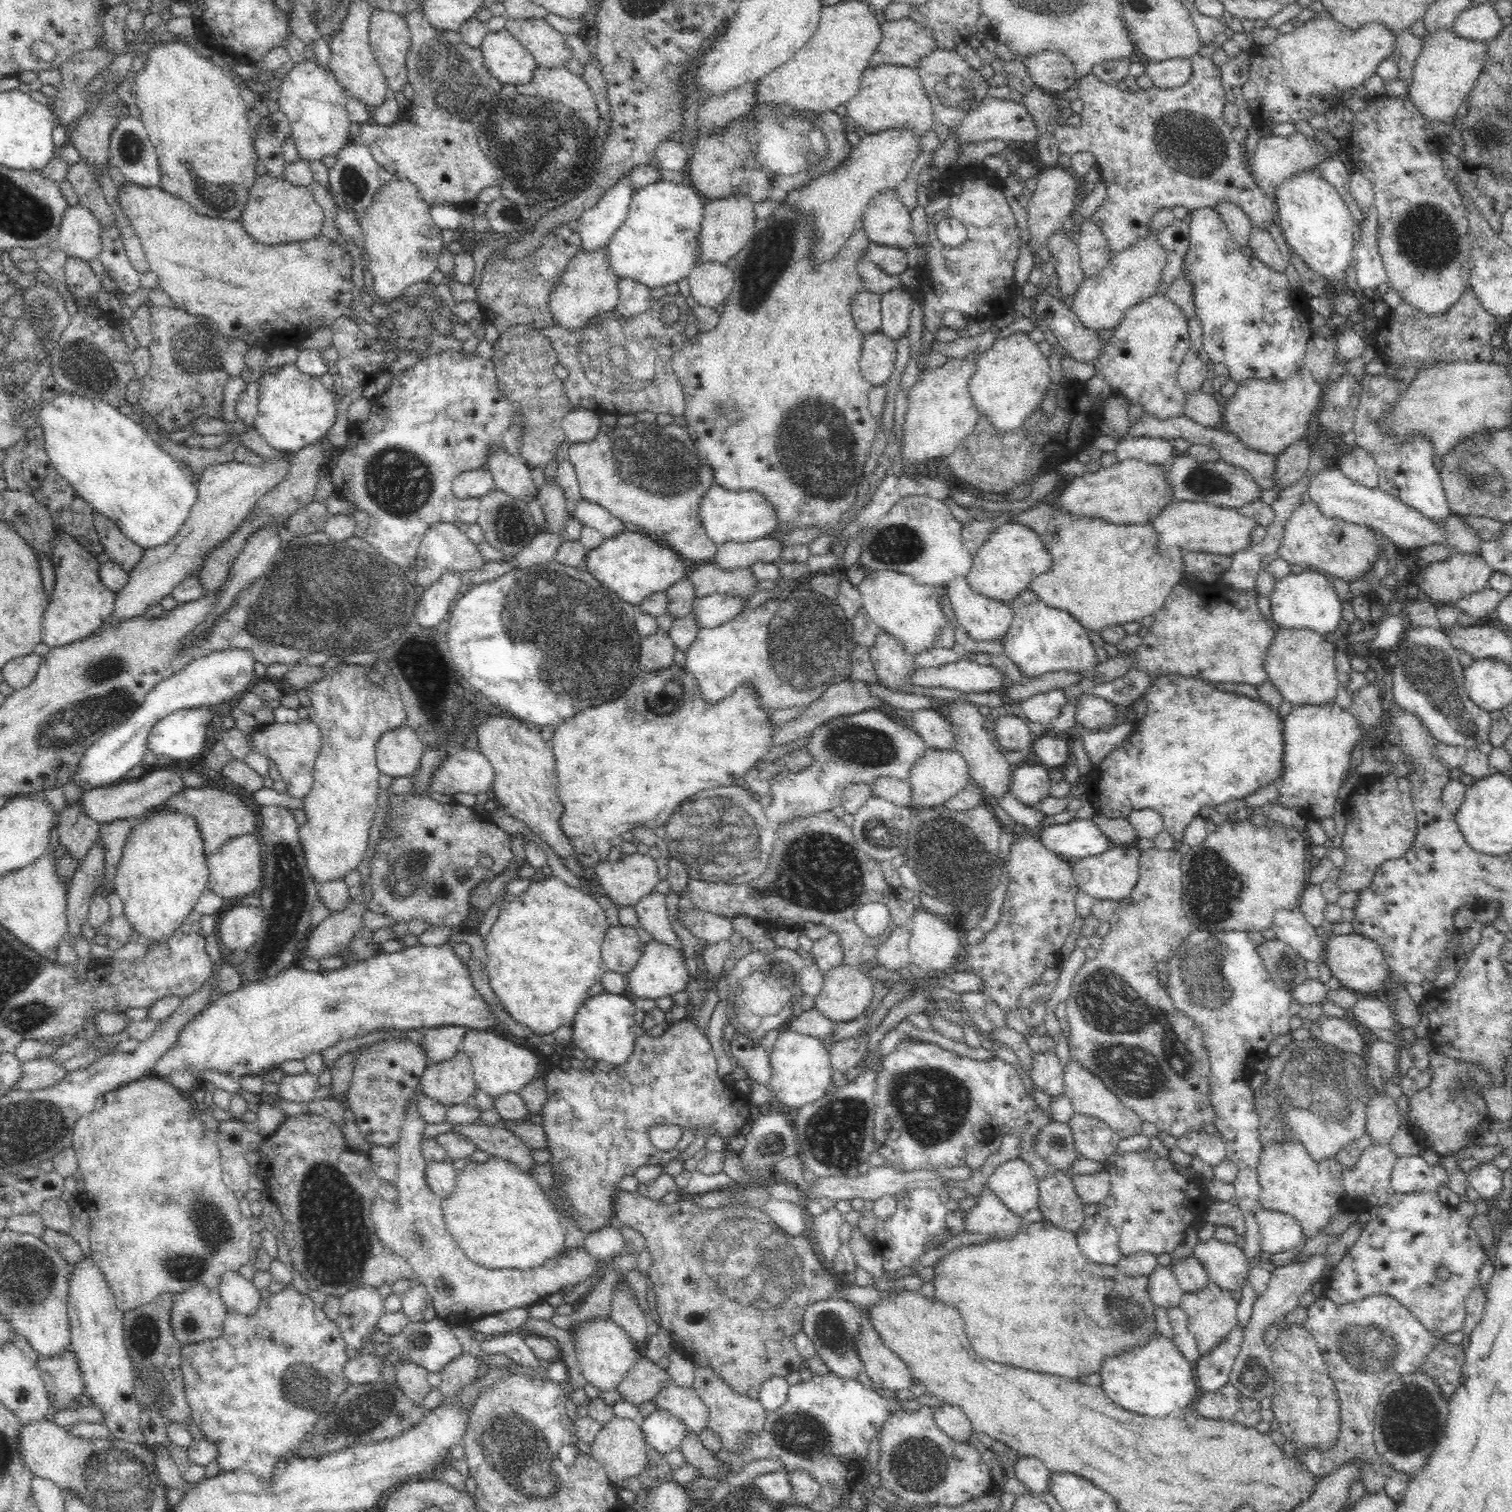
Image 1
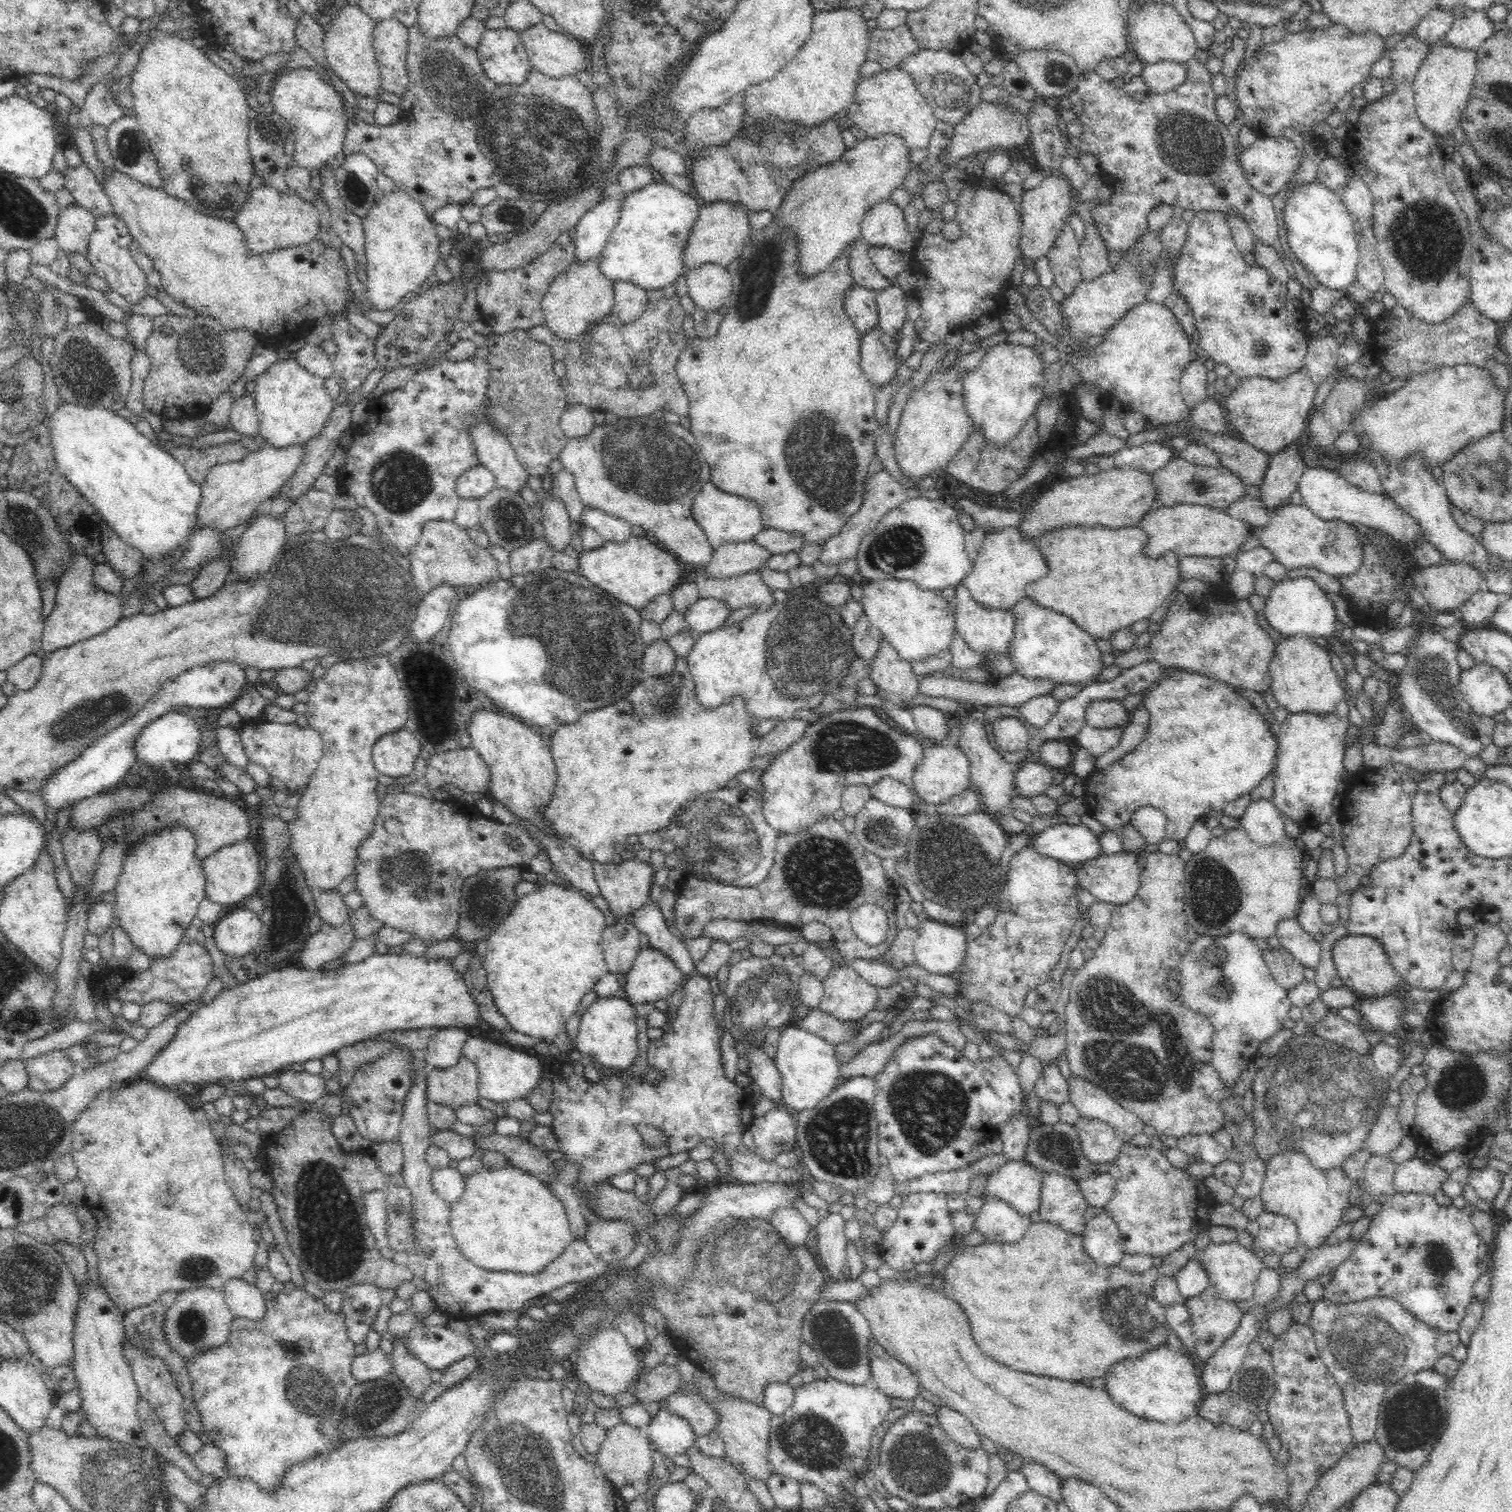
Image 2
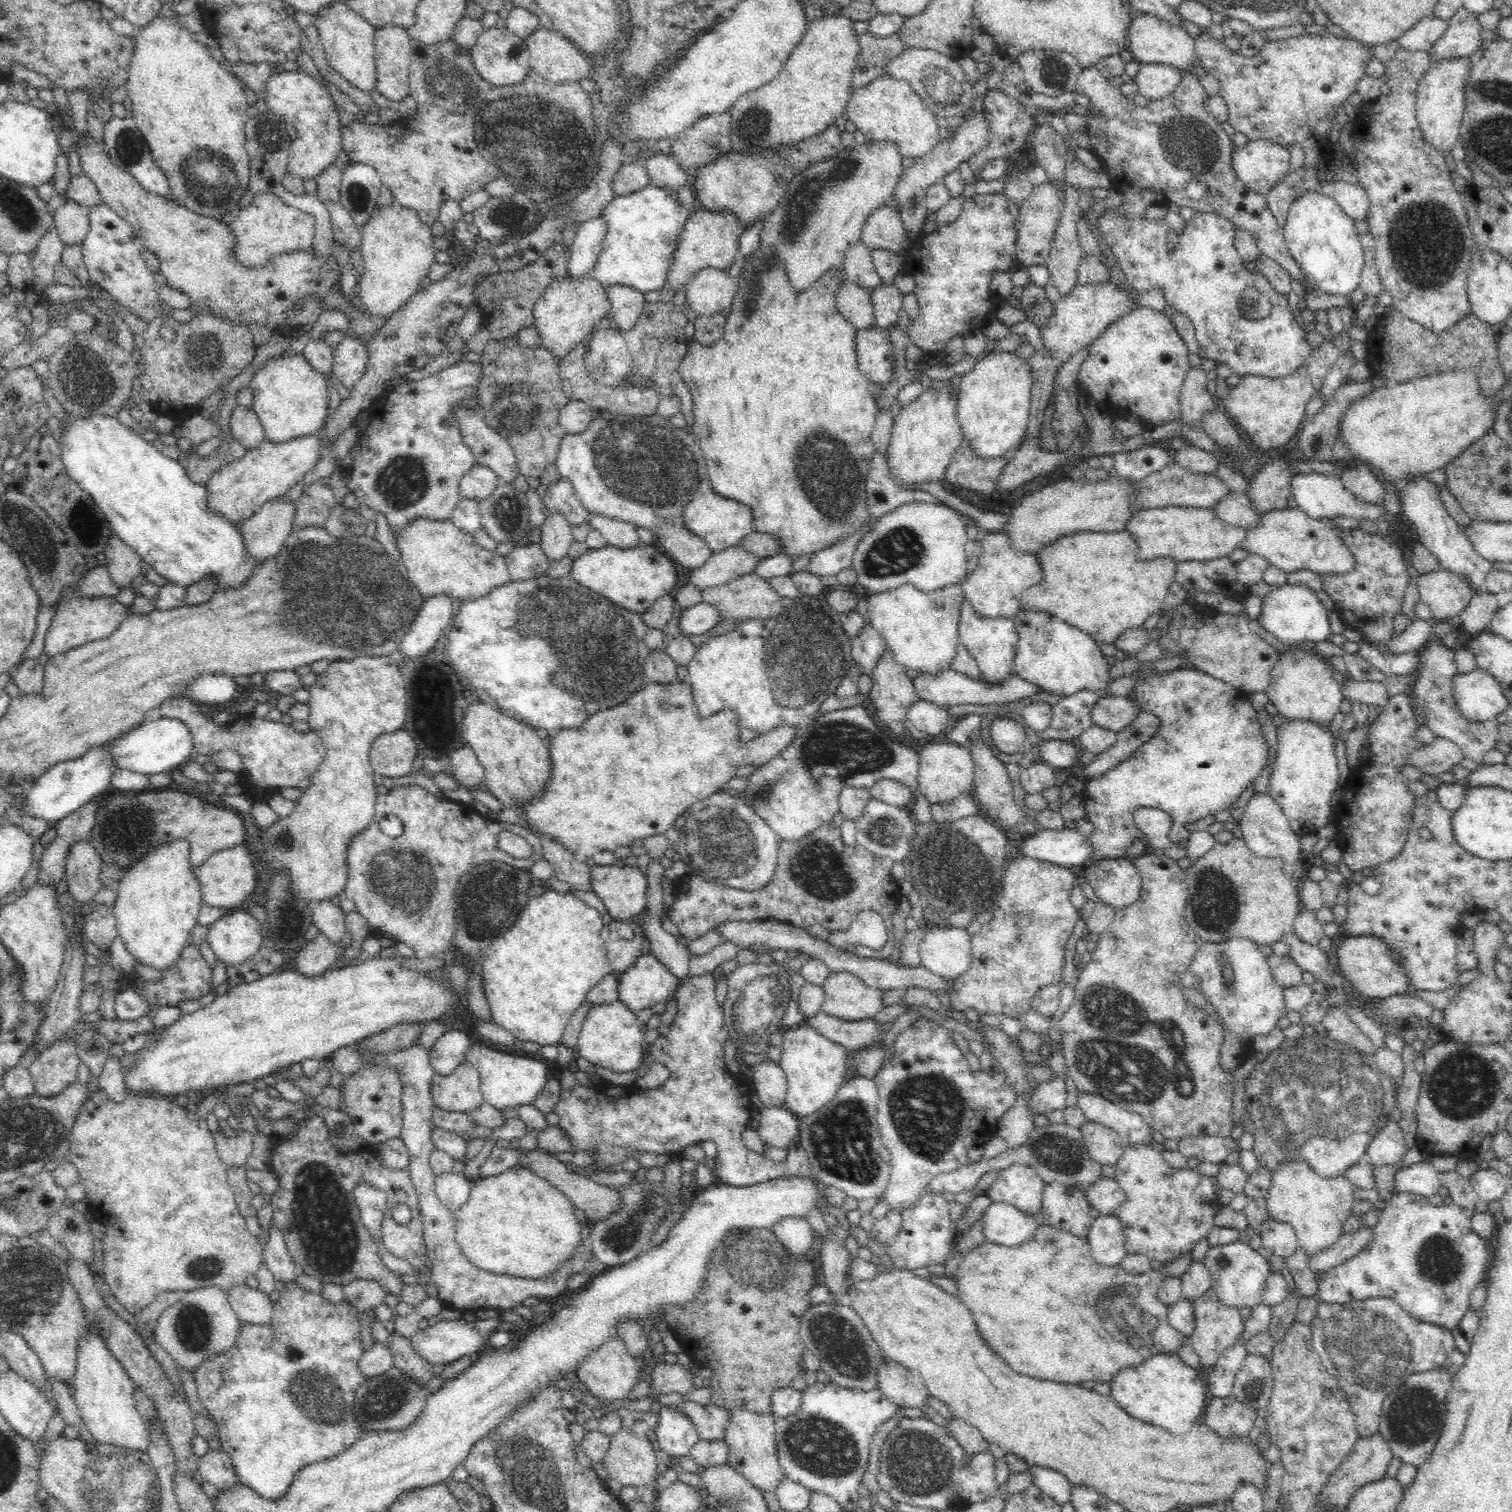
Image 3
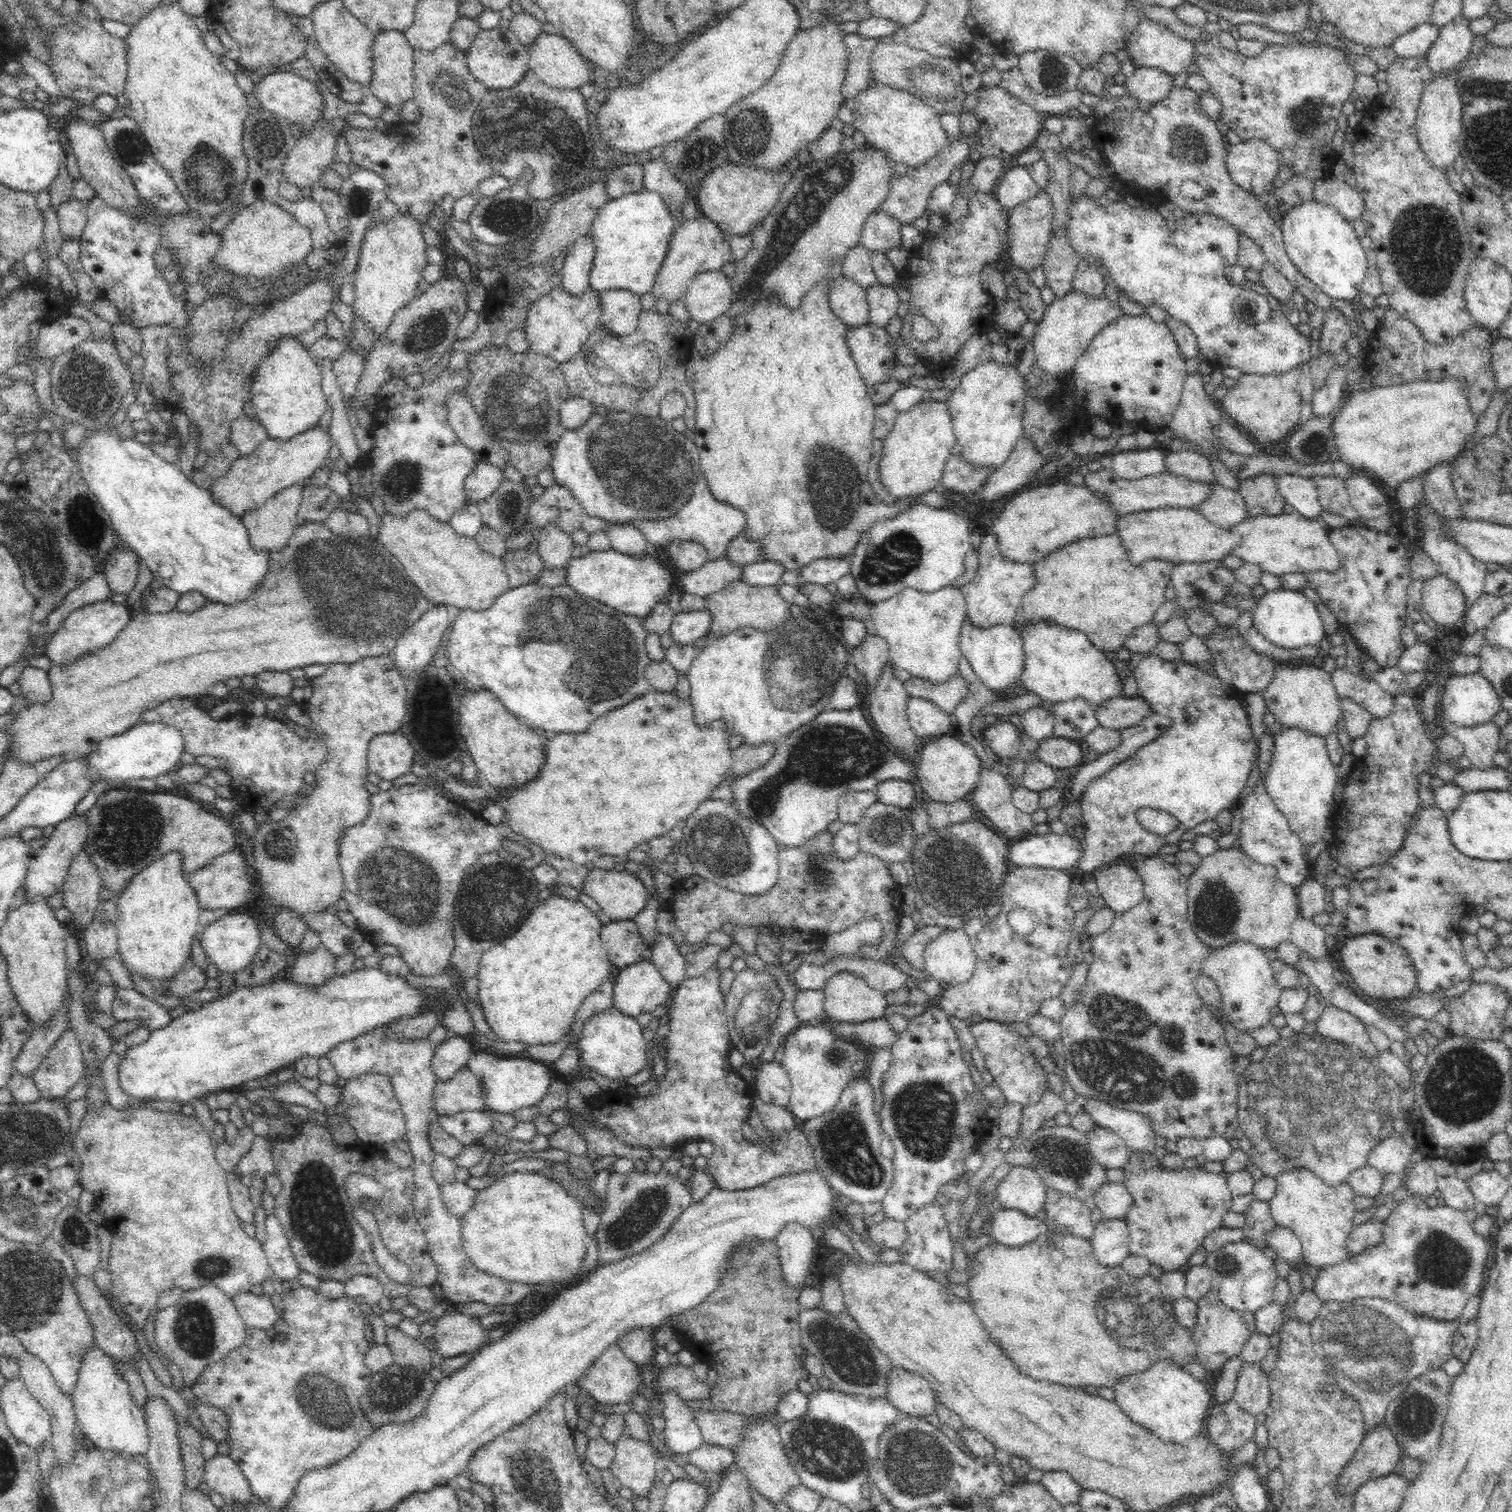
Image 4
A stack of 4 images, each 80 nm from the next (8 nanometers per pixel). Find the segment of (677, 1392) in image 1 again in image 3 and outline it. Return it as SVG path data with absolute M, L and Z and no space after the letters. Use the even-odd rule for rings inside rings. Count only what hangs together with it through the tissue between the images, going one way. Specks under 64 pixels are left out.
M683 1398L675 1403L675 1408L690 1418L701 1440L722 1441L725 1438L730 1421L730 1414L726 1409L719 1408L713 1403L701 1406Z

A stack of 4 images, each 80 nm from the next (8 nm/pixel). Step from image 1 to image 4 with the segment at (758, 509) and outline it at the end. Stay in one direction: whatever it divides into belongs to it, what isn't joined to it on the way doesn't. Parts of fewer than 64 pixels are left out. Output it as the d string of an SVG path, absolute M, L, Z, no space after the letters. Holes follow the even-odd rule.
M700 474L694 482L693 493L684 506L674 515L665 519L635 520L629 522L630 526L636 527L644 538L654 547L667 546L674 540L695 542L702 544L709 555L709 561L714 561L725 556L728 543L733 536L742 535L746 526L745 514L739 508L729 504L718 502L711 494L705 476Z

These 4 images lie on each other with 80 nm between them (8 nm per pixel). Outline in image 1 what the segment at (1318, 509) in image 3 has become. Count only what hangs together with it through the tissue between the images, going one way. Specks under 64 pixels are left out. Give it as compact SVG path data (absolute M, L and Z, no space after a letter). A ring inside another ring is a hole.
M1322 469L1315 473L1308 482L1306 492L1310 501L1317 504L1319 511L1326 517L1338 517L1354 524L1382 530L1384 536L1387 536L1395 545L1401 546L1402 549L1416 549L1438 543L1448 544L1456 553L1473 554L1482 546L1479 534L1472 530L1471 526L1467 526L1465 522L1468 518L1464 519L1462 515L1451 513L1442 522L1437 522L1380 488L1370 489L1354 483L1344 476L1340 469Z

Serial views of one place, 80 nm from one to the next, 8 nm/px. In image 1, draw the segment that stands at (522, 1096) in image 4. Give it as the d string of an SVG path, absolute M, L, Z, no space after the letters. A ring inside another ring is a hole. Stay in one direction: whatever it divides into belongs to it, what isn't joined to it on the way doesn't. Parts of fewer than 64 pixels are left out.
M470 1029L465 1033L461 1050L469 1056L473 1064L473 1075L477 1088L488 1093L488 1096L502 1096L508 1092L518 1094L526 1084L530 1084L536 1078L538 1056L532 1052L532 1049L518 1046L515 1043L486 1030Z

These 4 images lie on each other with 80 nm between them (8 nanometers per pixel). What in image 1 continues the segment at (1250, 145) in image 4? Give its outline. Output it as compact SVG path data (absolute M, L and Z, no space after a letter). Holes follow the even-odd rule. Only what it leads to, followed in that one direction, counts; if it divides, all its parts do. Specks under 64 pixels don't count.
M1296 131L1290 136L1277 136L1272 134L1271 136L1262 137L1258 140L1254 153L1245 154L1246 165L1255 183L1268 198L1274 199L1275 190L1278 188L1278 184L1282 184L1282 181L1305 169L1316 168L1322 159L1334 155L1321 142L1319 144L1314 144L1313 142L1314 139L1306 139L1306 136L1299 131Z

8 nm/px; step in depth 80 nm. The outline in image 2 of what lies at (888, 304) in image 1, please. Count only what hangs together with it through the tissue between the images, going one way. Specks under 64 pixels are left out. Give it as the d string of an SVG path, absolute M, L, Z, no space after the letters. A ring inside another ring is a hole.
M890 285L876 291L878 307L878 326L884 333L898 338L903 324L906 322L906 305L908 294L898 285Z

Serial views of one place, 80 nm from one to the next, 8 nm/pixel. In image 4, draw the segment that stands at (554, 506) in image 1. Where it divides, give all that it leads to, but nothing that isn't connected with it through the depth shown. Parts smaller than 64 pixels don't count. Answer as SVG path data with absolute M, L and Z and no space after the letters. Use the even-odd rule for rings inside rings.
M546 524L538 534L538 555L545 568L567 567L572 559L573 540L559 524Z

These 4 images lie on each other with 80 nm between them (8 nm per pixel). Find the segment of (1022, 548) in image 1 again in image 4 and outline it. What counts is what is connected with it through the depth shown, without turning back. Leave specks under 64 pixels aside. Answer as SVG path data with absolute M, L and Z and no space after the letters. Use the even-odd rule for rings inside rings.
M992 534L982 535L978 557L976 576L959 588L965 598L967 617L974 626L980 628L1014 624L1022 596L1037 583L1032 563L1016 563L1004 559L1000 553L1000 544Z

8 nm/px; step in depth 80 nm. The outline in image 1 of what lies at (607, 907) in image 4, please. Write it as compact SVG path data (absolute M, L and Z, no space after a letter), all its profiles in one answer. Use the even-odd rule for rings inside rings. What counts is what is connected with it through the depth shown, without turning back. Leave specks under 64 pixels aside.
M648 853L622 854L616 862L599 861L595 870L595 878L601 884L604 896L610 898L618 909L638 905L641 898L651 894L660 881L656 861Z

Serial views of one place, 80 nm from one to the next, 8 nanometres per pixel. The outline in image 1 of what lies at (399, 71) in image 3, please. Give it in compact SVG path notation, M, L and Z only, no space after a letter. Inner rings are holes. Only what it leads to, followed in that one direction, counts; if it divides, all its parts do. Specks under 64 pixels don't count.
M372 10L368 28L369 43L386 78L388 89L401 92L408 81L406 69L410 29L405 19L387 11Z

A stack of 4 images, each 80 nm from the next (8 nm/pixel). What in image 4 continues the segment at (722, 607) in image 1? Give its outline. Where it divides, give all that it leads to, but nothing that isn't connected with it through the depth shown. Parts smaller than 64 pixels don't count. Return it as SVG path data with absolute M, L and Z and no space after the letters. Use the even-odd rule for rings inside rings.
M707 608L675 614L669 628L672 643L693 644L709 632L710 623L711 614Z

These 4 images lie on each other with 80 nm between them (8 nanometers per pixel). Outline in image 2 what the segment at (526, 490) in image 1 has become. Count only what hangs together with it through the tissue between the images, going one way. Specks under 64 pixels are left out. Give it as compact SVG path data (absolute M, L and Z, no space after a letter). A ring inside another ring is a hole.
M478 422L472 428L472 443L476 447L480 465L485 466L492 472L492 475L496 478L497 487L516 494L527 487L529 475L526 473L526 469L518 461L515 451L512 449L507 438L501 432L495 432L489 422Z

